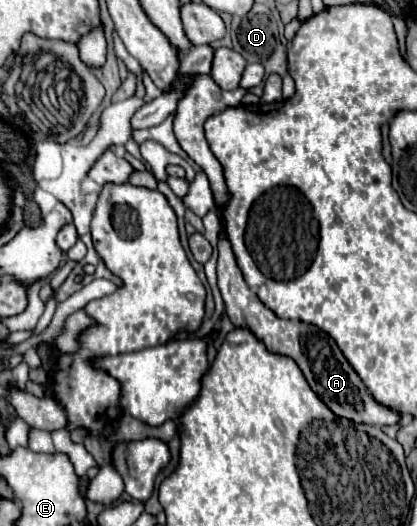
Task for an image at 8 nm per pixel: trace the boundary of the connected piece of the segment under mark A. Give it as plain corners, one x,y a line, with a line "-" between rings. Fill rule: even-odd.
221,228
219,232
219,262
217,262
217,276
219,276
219,290
223,294
223,302
225,302
225,312
231,318
231,322
235,326
247,326
257,338
261,338
267,348
271,352
279,352
285,356
291,356
299,368
303,370
309,386
313,388
313,392
341,418
353,420
357,424
375,424
375,426
385,426
385,424
397,424
399,414
387,406
381,406
379,402
373,400
373,396
367,392
365,384
361,382
361,378
357,376
357,372
349,366
349,362
345,360
345,356
341,354
341,350
337,348
335,340
319,330
313,324
307,322
299,322
299,320
281,320
275,316
273,310
269,310
253,290
249,290
241,268
235,260
231,242
225,234
225,230

